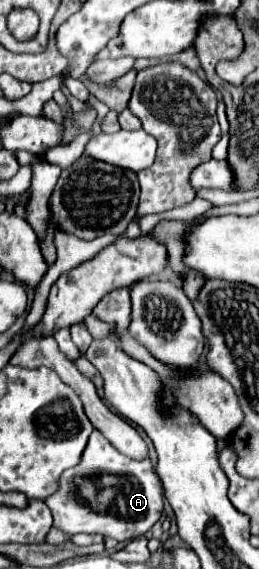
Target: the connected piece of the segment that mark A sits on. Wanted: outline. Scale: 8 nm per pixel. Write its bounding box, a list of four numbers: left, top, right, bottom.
[45,436,163,542]

